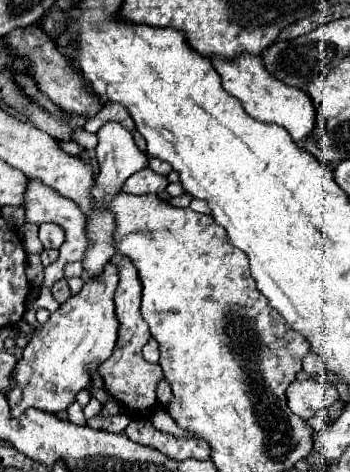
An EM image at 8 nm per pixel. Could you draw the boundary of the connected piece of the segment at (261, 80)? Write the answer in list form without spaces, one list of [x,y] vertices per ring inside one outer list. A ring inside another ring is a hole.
[[[242,53],[238,57],[234,57],[234,61],[226,61],[222,57],[210,57],[210,59],[212,59],[214,69],[222,77],[224,89],[242,101],[242,107],[250,117],[284,127],[296,143],[300,143],[314,129],[314,115],[316,113],[314,113],[314,103],[310,101],[310,97],[302,89],[294,89],[294,87],[278,81],[266,69],[262,57]]]

